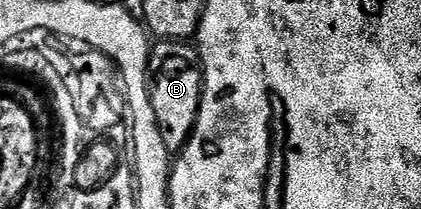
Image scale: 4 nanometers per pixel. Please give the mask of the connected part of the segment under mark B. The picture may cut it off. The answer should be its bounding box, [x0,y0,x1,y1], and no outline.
[148,40,204,154]

